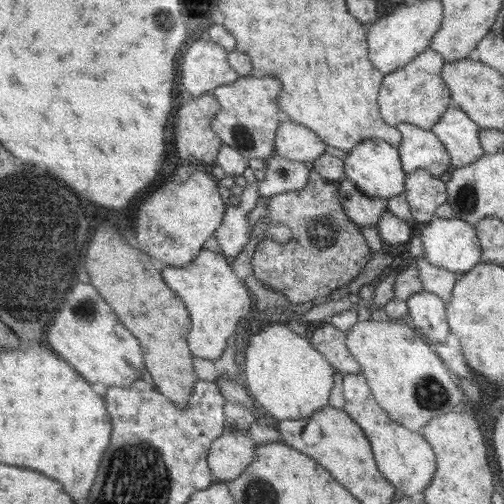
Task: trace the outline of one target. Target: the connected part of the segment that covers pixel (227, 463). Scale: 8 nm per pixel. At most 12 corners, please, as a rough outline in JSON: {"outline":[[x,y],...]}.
{"outline":[[247,431],[221,435],[209,450],[220,483],[238,478],[255,459]]}

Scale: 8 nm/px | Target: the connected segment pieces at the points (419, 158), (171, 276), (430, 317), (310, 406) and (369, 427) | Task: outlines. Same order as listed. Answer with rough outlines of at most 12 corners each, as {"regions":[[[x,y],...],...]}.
{"regions":[[[395,127],[405,175],[422,169],[439,178],[453,169],[434,132]],[[220,253],[166,282],[190,309],[190,350],[216,361],[252,300]],[[420,291],[406,301],[416,330],[433,346],[451,331],[442,298]],[[285,323],[244,348],[247,391],[278,421],[328,406],[332,365]],[[362,373],[344,374],[344,412],[395,488],[421,494],[437,469],[420,432],[389,417]]]}

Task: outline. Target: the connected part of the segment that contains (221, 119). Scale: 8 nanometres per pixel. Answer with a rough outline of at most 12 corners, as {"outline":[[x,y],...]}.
{"outline":[[253,73],[213,90],[212,129],[244,158],[275,154],[280,82]]}

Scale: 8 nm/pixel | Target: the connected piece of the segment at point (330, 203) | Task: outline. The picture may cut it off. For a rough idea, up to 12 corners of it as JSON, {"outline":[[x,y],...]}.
{"outline":[[338,183],[270,196],[284,224],[252,255],[260,283],[291,305],[352,282],[372,257]]}

